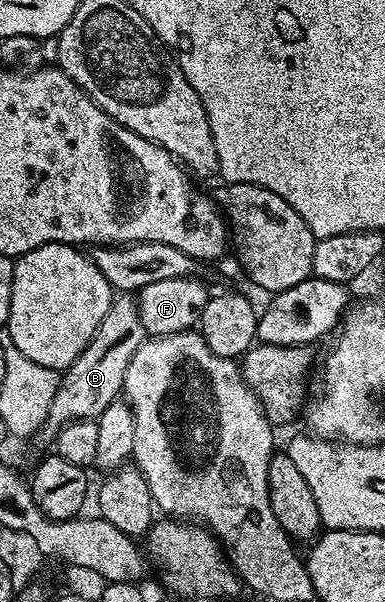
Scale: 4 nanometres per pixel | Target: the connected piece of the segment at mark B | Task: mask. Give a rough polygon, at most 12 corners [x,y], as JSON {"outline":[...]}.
{"outline":[[113,297],[60,376],[42,434],[97,419],[146,341],[137,299]]}

